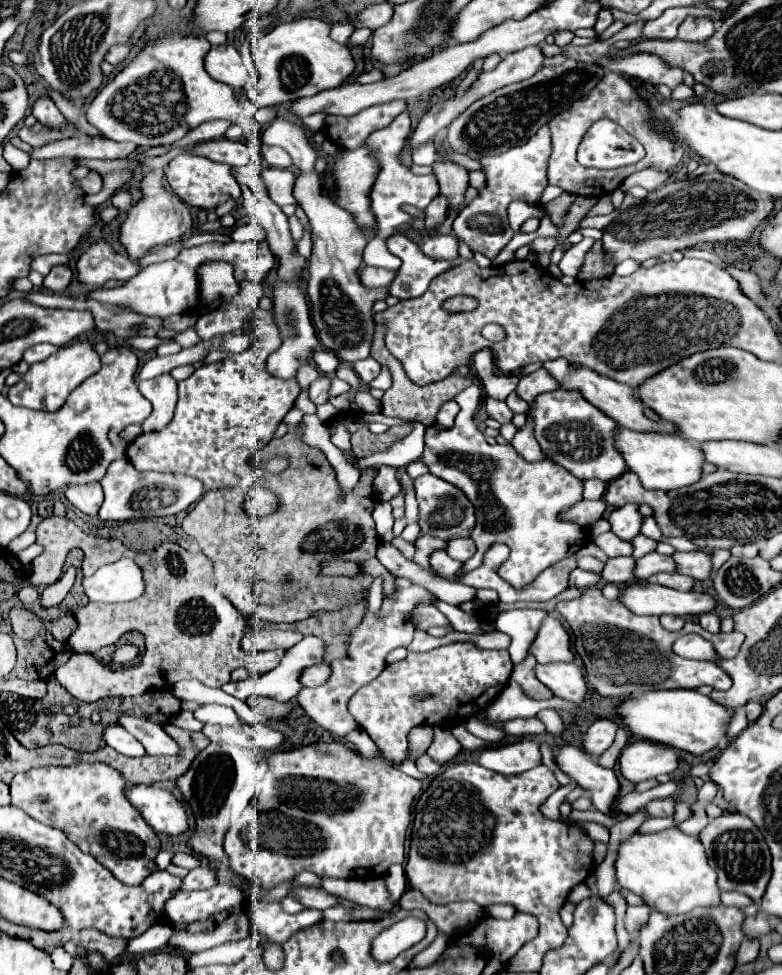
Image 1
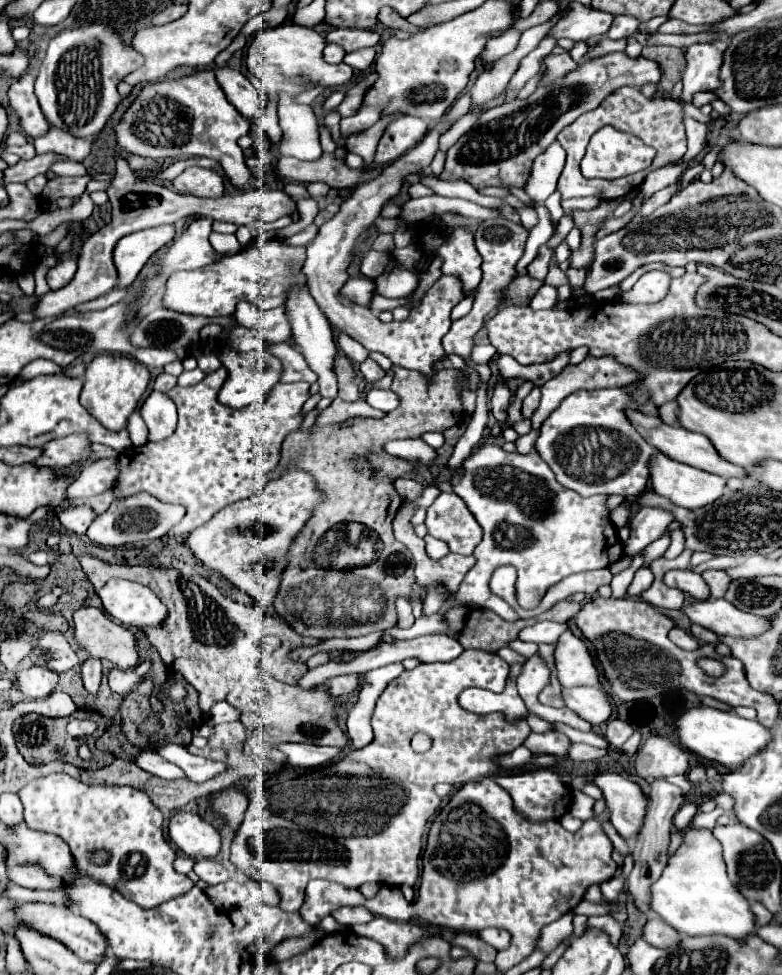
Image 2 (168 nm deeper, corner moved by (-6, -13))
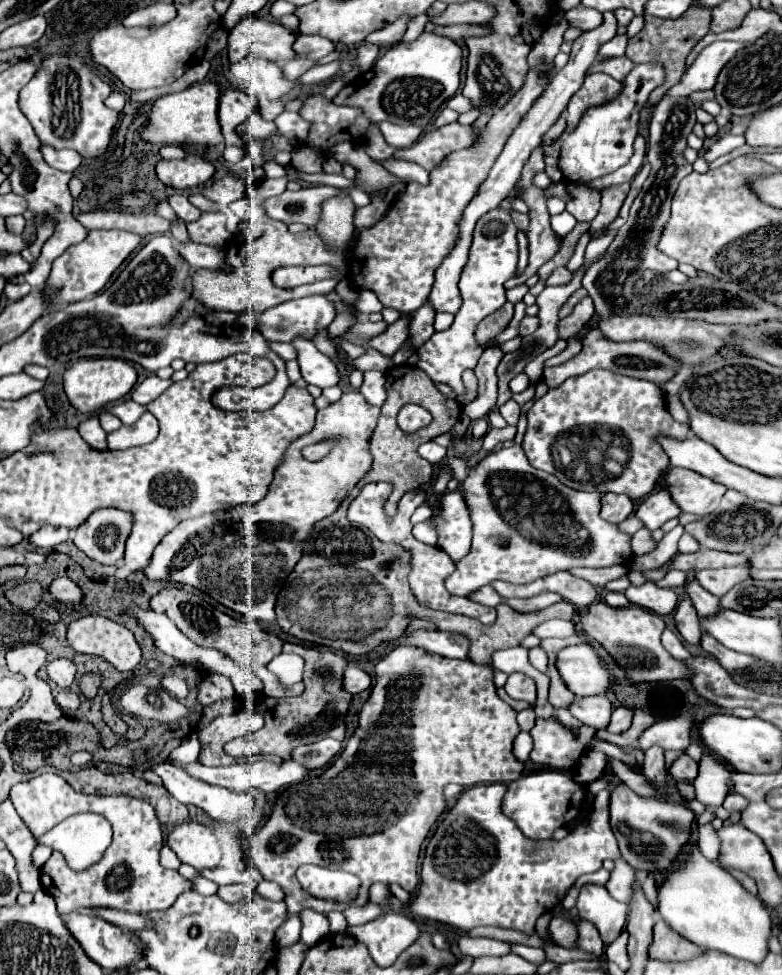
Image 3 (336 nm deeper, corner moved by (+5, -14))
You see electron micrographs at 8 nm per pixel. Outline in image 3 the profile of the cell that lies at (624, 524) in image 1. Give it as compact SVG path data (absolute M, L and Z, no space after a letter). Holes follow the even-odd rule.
M659 490L659 492L653 492L651 496L647 496L647 500L639 506L639 510L635 514L639 520L645 522L645 526L649 530L657 530L667 520L679 516L681 508L673 502L669 490Z

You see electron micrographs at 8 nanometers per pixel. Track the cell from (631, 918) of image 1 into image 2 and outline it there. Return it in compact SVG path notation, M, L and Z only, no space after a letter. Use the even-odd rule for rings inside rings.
M650 917L644 925L642 939L654 947L672 947L678 941L678 933L672 927L668 927L662 919Z

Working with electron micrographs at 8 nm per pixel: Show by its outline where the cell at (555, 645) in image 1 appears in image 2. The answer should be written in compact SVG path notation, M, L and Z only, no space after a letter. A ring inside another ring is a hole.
M564 631L554 649L556 673L562 687L576 687L576 685L598 685L598 669L586 649L586 645Z

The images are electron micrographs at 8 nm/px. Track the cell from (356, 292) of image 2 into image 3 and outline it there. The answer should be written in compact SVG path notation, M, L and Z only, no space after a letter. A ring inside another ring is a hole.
M307 296L307 298L289 300L289 302L283 302L283 304L277 304L265 310L259 318L257 328L271 342L293 342L299 336L303 336L305 340L313 340L321 330L325 330L333 322L335 314L337 312L333 304L325 296Z

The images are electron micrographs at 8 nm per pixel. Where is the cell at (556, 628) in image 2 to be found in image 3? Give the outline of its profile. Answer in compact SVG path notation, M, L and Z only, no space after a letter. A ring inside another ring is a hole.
M547 620L533 630L539 638L569 638L575 634L575 624L567 620Z

